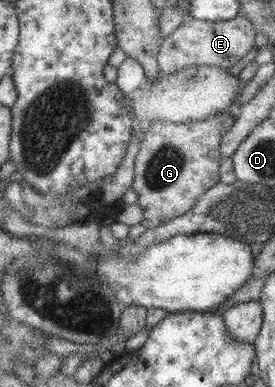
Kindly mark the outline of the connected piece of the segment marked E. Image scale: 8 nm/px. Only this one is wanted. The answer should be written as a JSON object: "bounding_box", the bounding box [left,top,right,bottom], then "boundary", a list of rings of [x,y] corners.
{"bounding_box":[157,16,256,75],"boundary":[[[236,16],[236,18],[218,22],[190,17],[164,38],[157,55],[160,74],[174,75],[177,71],[193,65],[230,69],[256,46],[256,34],[254,25],[244,17]]]}

